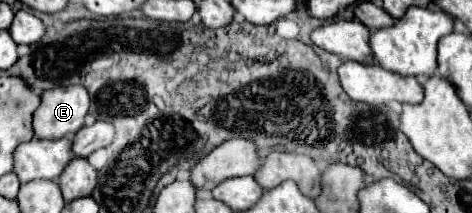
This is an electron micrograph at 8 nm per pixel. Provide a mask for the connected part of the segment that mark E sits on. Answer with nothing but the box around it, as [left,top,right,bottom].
[34,86,90,138]

